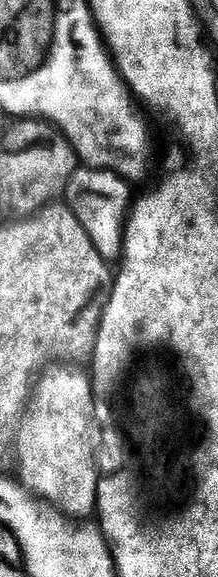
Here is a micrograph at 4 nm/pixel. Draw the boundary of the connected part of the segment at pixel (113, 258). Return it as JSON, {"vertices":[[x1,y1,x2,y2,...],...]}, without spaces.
{"vertices":[[81,168,72,174,63,190,68,207,91,238,92,245,100,257,110,264,116,263,123,254,124,225,132,201,130,185,121,177,101,178,110,172,105,169]]}

